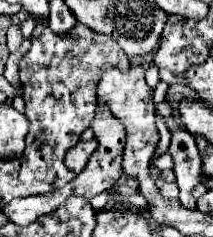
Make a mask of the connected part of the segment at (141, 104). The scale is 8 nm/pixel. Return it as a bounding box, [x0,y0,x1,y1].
[97,66,159,180]

